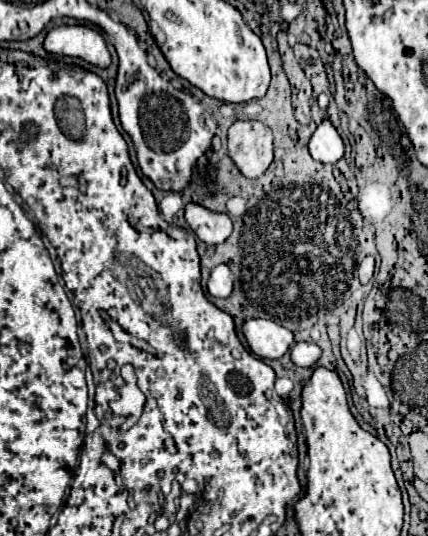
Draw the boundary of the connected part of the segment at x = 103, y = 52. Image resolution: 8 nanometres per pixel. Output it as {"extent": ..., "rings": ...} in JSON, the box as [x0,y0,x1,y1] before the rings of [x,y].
{"extent":[43,25,111,67],"rings":[[[59,25],[53,27],[43,41],[45,51],[53,55],[67,55],[67,57],[81,57],[87,63],[107,67],[111,63],[111,55],[107,45],[91,27],[85,25]]]}

